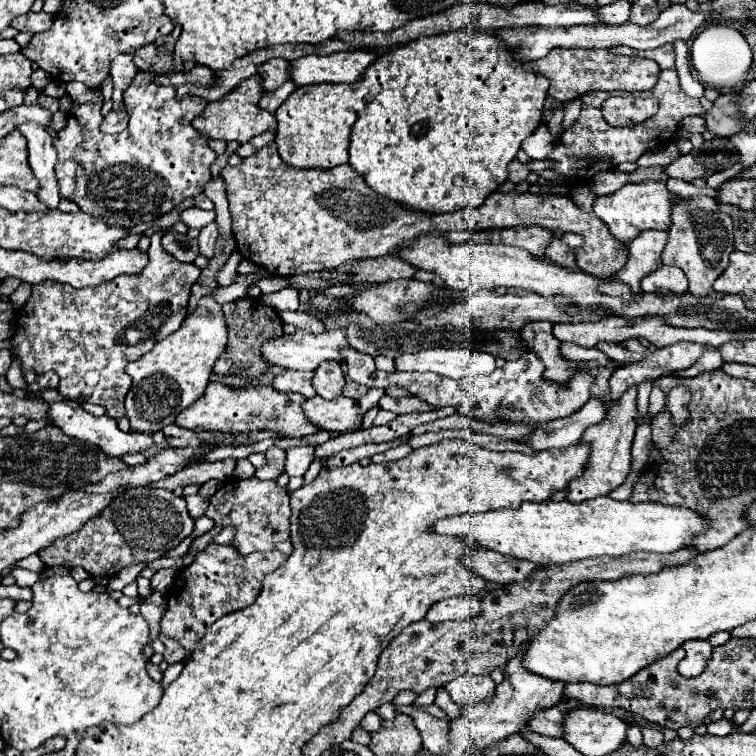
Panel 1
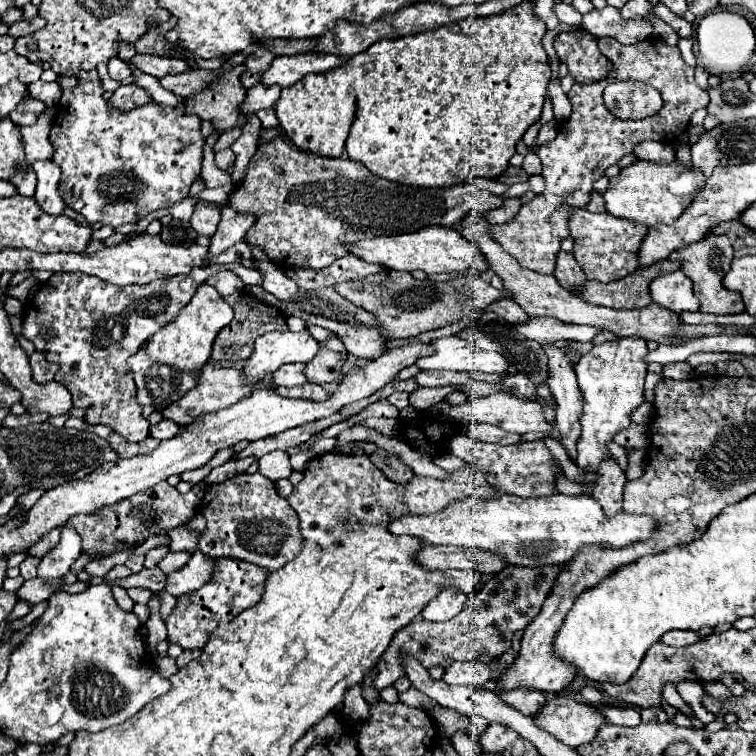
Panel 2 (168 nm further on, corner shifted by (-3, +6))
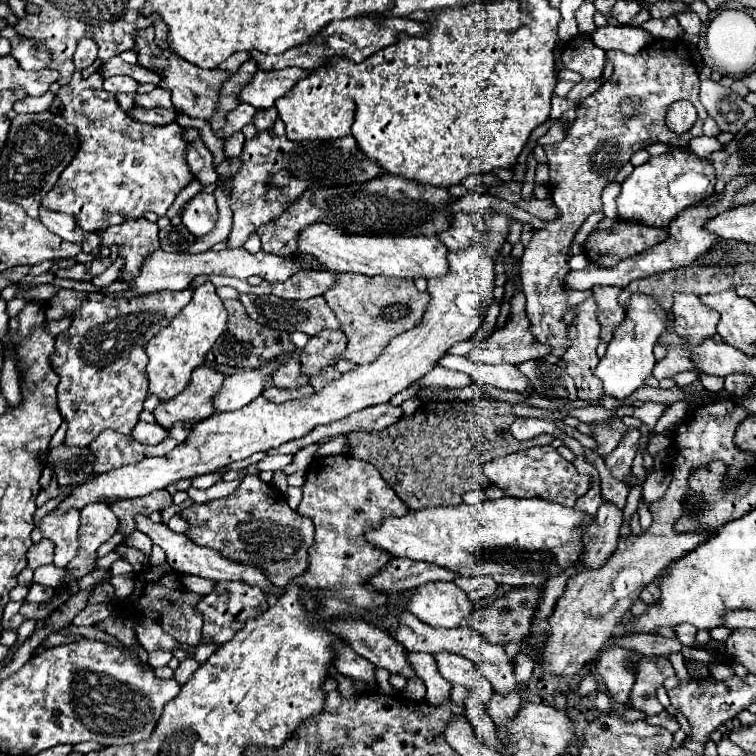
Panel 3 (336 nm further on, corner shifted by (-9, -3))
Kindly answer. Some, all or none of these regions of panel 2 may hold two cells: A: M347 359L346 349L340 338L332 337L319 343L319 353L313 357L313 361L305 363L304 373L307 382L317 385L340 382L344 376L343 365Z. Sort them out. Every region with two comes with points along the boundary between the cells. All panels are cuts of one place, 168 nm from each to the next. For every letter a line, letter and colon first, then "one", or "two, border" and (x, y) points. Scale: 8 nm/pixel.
A: one

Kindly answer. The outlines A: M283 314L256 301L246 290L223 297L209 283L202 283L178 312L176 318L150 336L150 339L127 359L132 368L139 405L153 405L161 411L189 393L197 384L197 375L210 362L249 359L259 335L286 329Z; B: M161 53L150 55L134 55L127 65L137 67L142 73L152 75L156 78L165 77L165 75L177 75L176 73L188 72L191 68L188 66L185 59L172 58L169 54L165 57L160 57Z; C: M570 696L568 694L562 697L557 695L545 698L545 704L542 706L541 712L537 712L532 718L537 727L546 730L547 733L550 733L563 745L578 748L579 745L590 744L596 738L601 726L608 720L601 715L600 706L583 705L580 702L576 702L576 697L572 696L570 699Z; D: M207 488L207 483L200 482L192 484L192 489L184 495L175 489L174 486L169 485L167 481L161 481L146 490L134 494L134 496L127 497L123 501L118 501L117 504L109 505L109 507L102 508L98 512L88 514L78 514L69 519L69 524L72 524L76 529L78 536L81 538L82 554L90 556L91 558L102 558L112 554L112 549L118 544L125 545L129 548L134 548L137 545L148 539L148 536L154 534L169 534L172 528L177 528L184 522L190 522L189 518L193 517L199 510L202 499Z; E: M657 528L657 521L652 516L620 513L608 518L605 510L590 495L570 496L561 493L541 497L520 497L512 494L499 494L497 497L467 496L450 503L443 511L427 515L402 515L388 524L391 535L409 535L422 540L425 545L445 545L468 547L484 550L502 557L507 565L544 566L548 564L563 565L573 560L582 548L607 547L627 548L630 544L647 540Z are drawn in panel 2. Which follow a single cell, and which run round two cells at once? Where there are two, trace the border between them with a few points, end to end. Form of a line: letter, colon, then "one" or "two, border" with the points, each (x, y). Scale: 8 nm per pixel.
A: two, border (223, 298), (232, 309), (232, 317), (230, 322), (213, 338), (210, 361)
B: one
C: one
D: one
E: one

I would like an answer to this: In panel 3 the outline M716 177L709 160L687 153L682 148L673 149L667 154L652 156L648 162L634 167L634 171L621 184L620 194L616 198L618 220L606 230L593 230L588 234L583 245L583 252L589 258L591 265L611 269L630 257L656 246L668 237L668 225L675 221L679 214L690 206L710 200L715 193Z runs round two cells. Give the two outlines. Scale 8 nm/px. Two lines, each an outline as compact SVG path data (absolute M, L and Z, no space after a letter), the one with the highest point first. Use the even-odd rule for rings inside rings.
M682 148L652 156L645 164L634 167L634 171L622 182L616 198L618 220L668 229L668 225L685 209L716 196L715 185L714 170L707 159L687 153Z
M617 220L611 228L590 232L584 241L583 252L591 265L611 269L667 237L667 229Z

